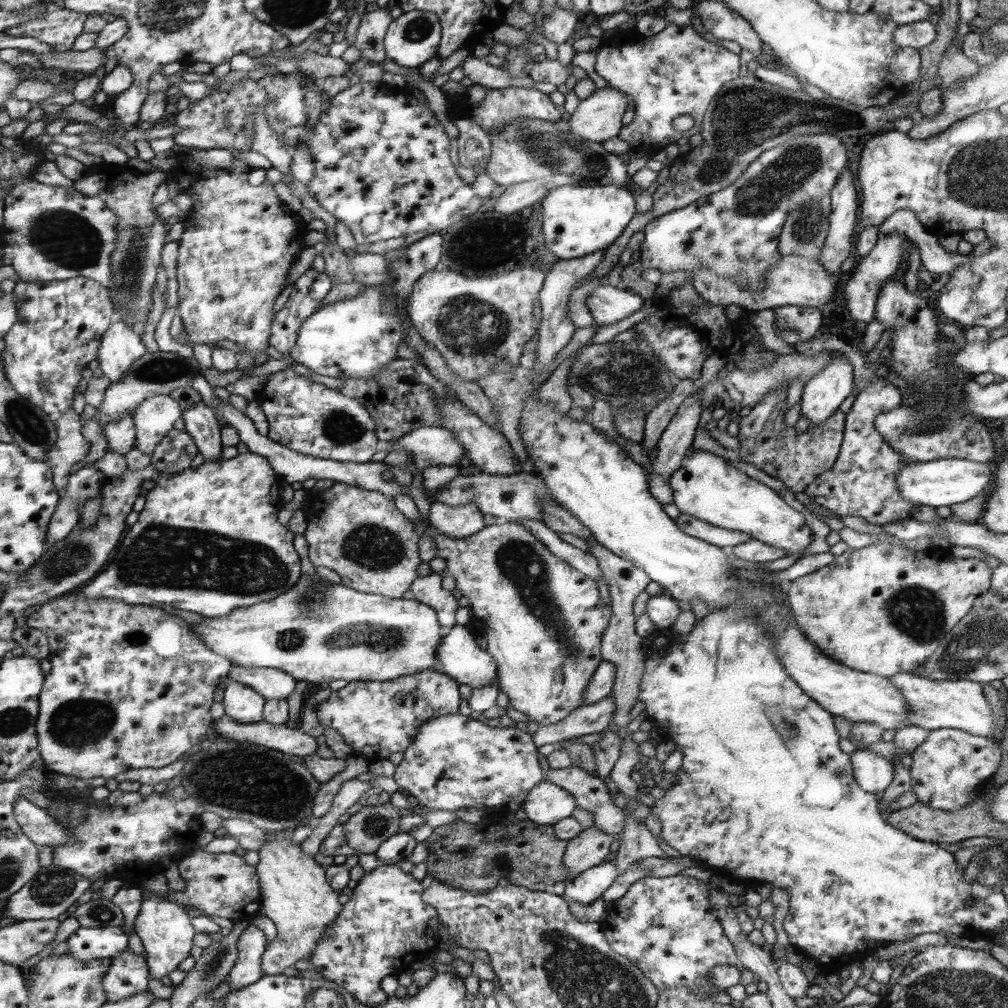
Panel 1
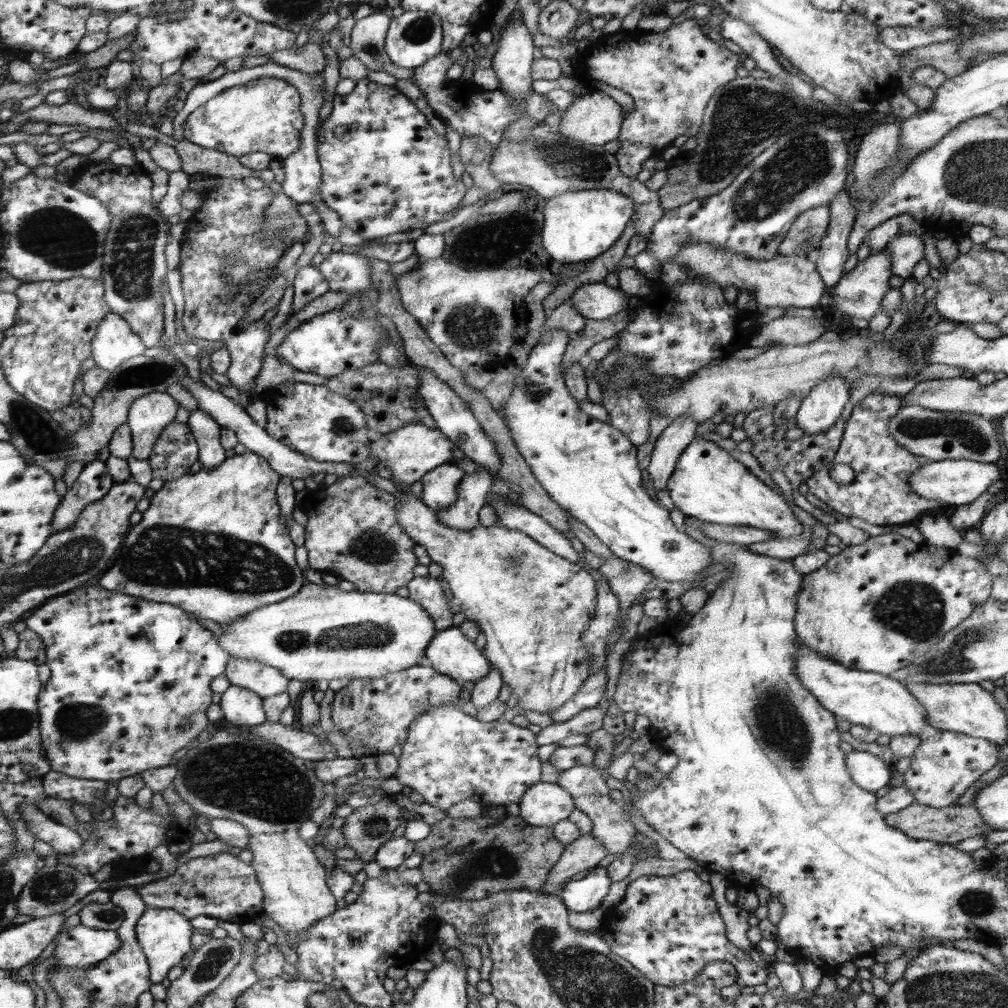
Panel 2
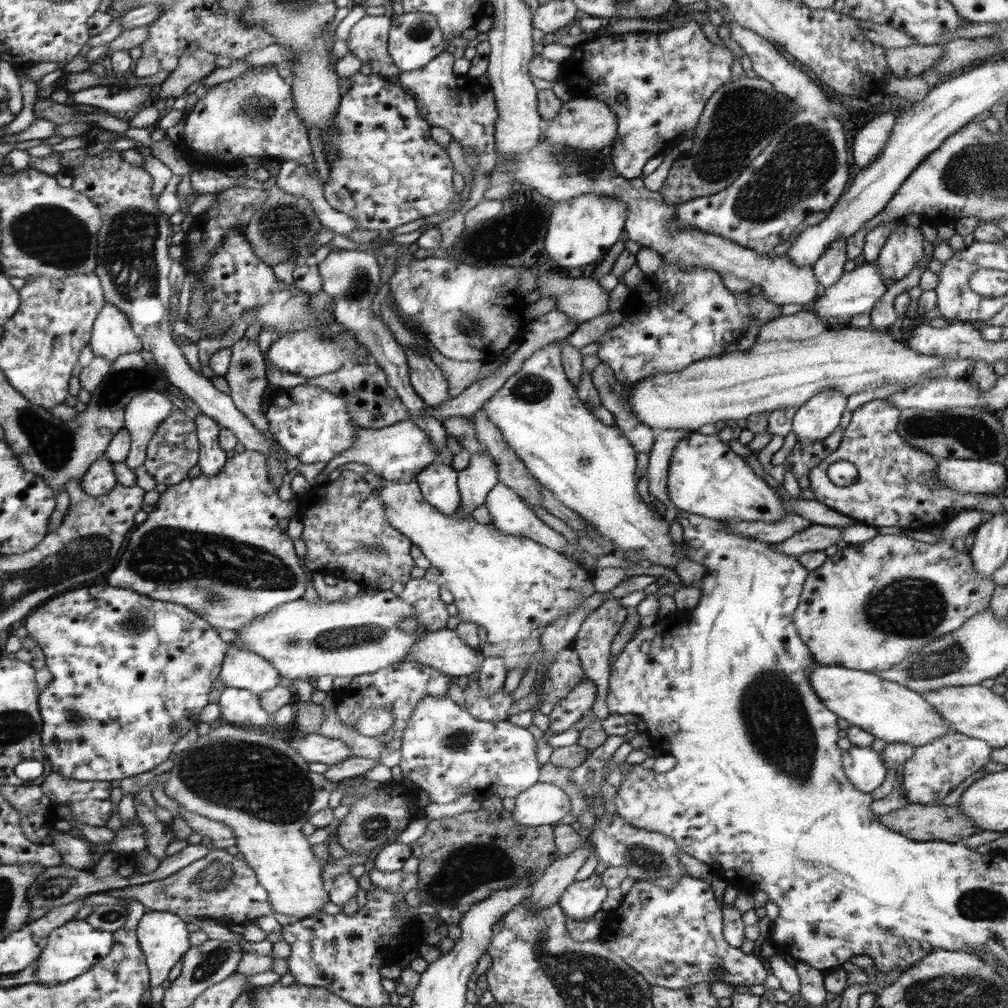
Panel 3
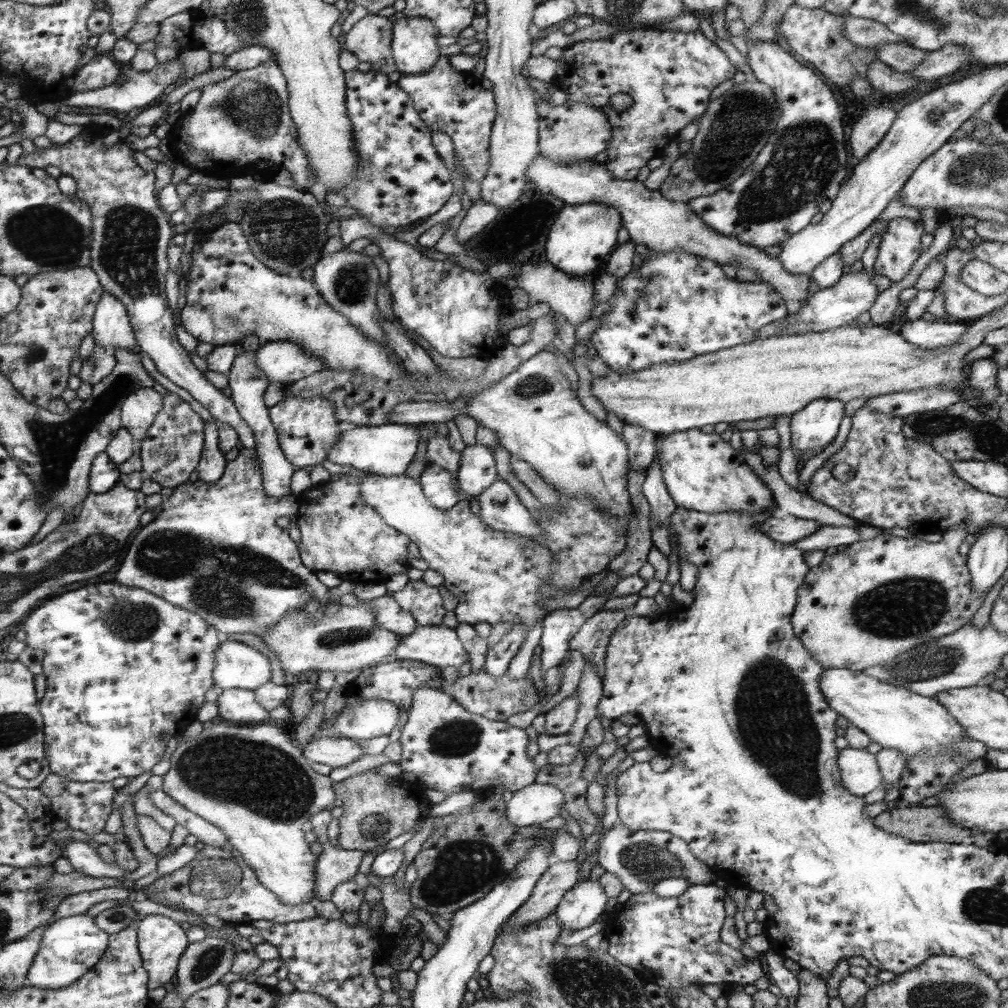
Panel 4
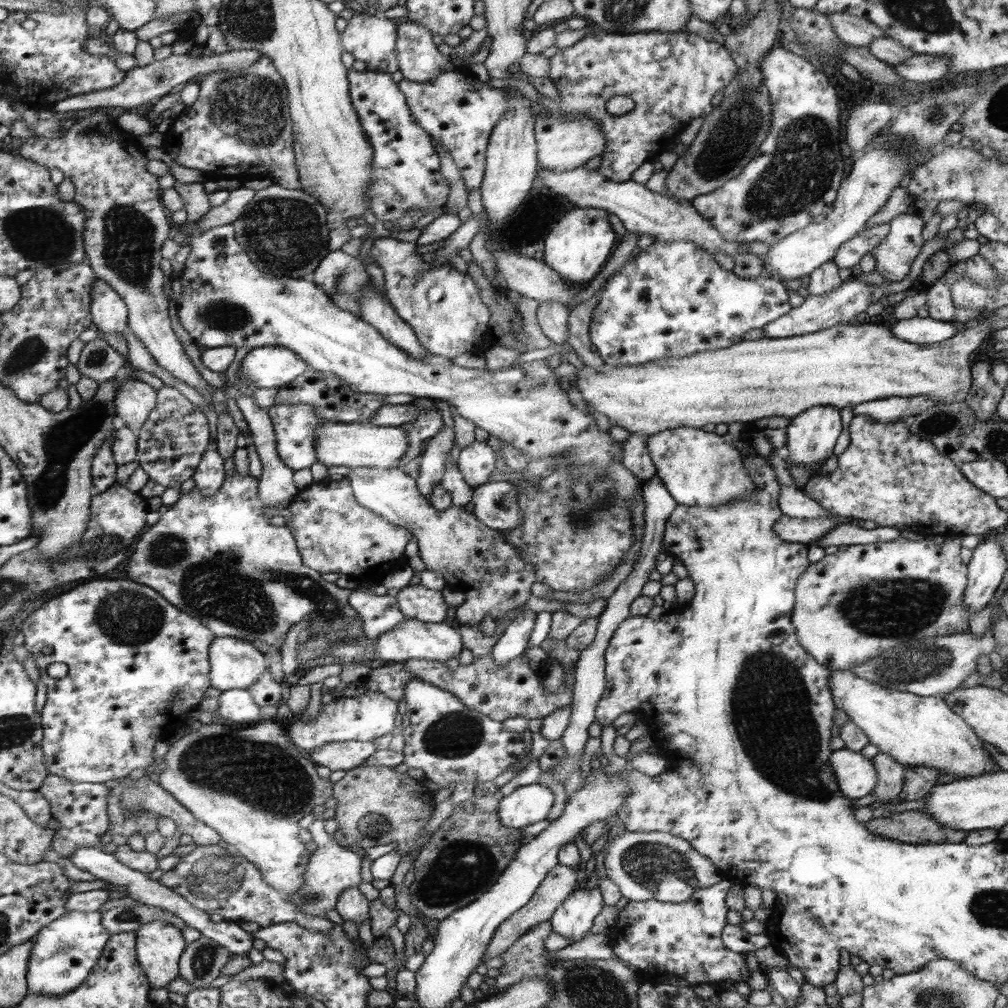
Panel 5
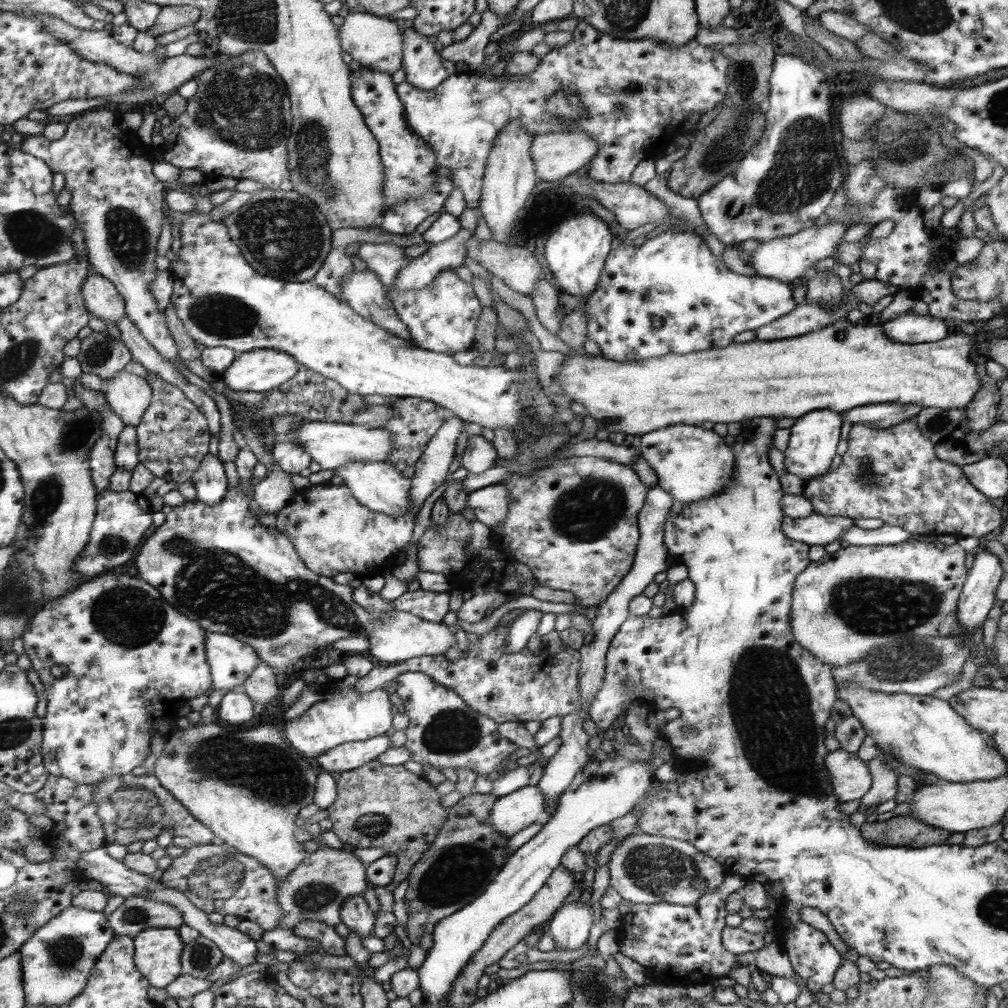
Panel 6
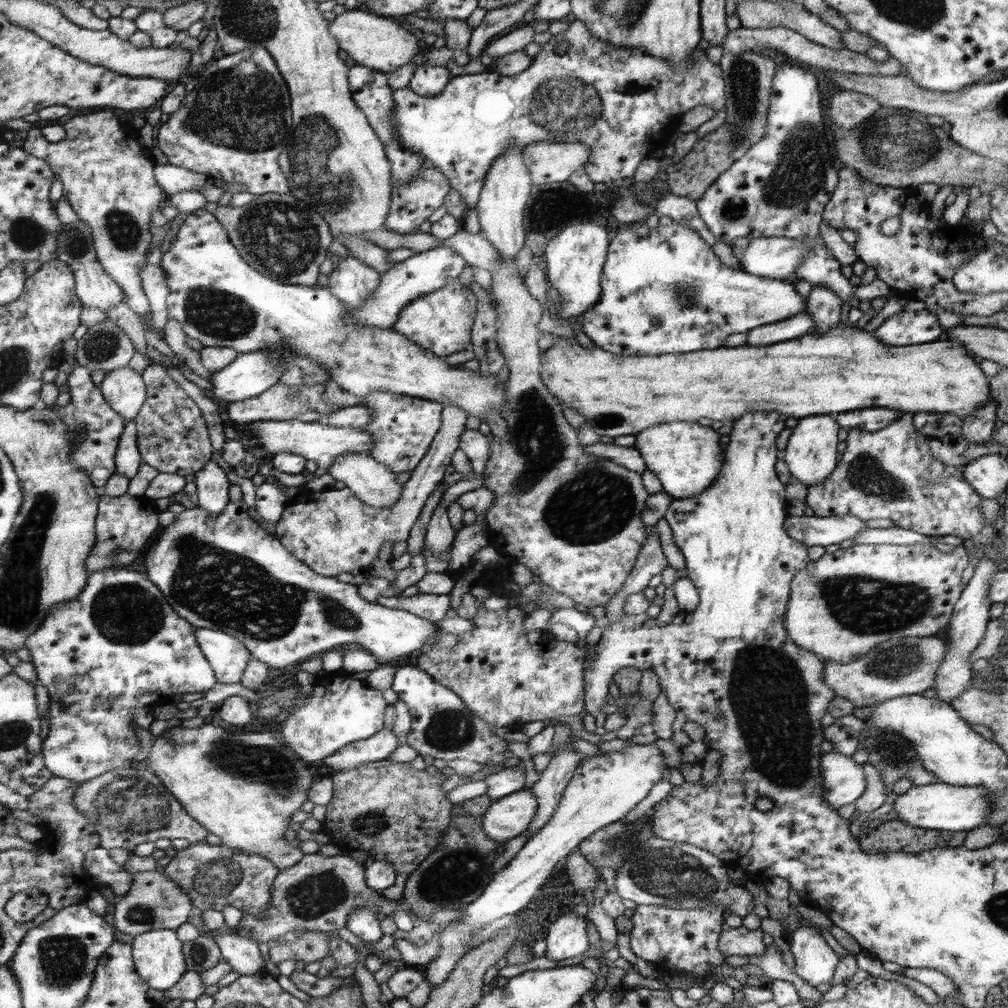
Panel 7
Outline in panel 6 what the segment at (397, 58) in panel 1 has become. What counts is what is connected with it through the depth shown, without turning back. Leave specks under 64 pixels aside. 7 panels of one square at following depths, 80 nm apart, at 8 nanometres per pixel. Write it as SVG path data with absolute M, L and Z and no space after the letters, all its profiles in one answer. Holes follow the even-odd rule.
M404 24L405 60L401 70L404 80L422 90L434 90L448 76L455 74L456 66L442 60L427 35L420 34L412 25Z

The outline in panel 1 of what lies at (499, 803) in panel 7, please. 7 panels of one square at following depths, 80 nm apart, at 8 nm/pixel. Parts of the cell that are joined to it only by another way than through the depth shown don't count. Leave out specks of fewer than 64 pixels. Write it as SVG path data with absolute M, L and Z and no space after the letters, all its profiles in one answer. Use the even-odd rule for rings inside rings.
M542 781L528 792L523 809L527 820L539 825L553 825L572 817L576 807L574 796L565 788Z

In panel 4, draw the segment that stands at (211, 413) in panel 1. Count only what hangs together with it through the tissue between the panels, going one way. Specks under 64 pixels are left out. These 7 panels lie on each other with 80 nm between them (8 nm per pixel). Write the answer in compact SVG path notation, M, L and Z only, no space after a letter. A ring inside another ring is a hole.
M205 422L203 428L204 446L197 469L199 479L207 483L217 483L224 474L227 460L219 447L219 423Z

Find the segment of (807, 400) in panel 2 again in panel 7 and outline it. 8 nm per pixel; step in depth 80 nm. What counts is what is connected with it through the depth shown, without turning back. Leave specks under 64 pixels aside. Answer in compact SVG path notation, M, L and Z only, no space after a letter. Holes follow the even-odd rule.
M814 415L799 419L798 424L792 429L784 451L784 462L786 462L790 474L796 476L802 484L807 487L821 483L836 468L838 464L838 430L840 425L834 415Z

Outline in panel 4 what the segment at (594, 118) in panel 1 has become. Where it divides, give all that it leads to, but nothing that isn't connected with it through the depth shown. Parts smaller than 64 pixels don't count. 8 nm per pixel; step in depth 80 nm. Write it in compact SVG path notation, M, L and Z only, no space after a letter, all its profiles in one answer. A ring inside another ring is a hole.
M535 90L534 98L538 107L539 149L547 159L568 164L574 159L594 158L602 150L607 150L612 128L604 112L590 104L574 104L568 101L564 105L554 106L544 101Z

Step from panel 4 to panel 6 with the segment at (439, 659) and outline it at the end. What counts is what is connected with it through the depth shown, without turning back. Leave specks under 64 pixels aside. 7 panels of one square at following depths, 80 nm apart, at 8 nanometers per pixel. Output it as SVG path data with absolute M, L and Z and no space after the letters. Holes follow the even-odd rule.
M239 483L228 488L228 494L216 507L197 498L172 507L172 511L166 514L165 522L150 533L150 538L138 551L137 560L134 560L137 577L154 585L170 605L198 621L208 632L226 633L253 645L261 662L272 666L277 672L294 670L300 667L306 656L328 649L336 640L353 635L368 638L370 647L367 652L377 665L402 663L420 656L442 655L456 644L455 629L443 622L424 620L398 610L385 615L384 620L375 619L374 615L354 602L353 584L342 586L336 584L332 577L313 572L301 560L286 533L258 524L256 516L250 512L251 498L242 486Z

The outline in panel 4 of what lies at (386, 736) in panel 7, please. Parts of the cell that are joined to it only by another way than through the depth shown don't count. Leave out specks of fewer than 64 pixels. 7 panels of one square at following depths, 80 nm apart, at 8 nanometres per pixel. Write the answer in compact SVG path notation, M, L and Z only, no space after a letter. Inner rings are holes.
M316 737L303 747L310 760L332 768L346 766L365 753L357 741L344 737Z

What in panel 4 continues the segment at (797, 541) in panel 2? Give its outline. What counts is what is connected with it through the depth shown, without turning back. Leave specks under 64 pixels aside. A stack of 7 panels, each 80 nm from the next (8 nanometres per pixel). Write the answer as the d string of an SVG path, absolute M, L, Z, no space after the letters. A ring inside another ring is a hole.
M820 525L820 530L806 536L800 542L794 542L794 547L798 547L800 551L822 550L838 547L840 545L850 545L860 540L860 533L856 528L851 527L832 527Z

